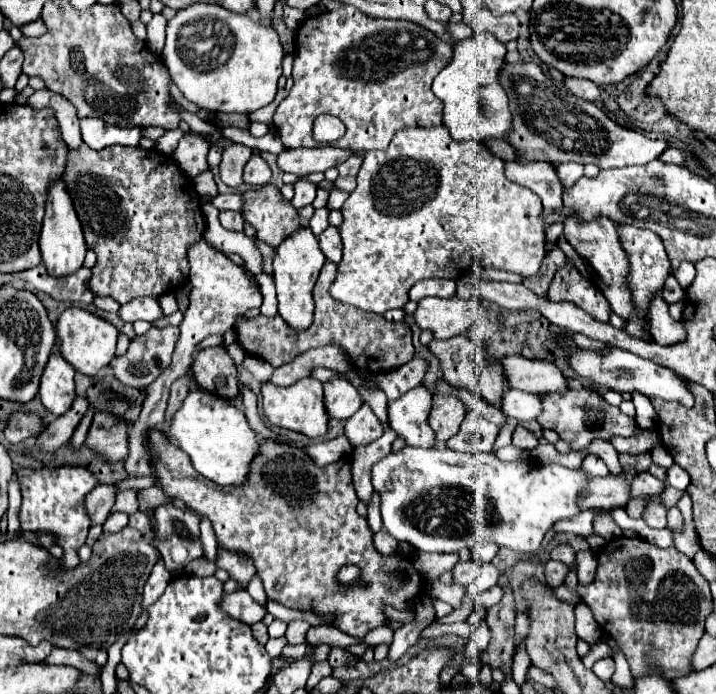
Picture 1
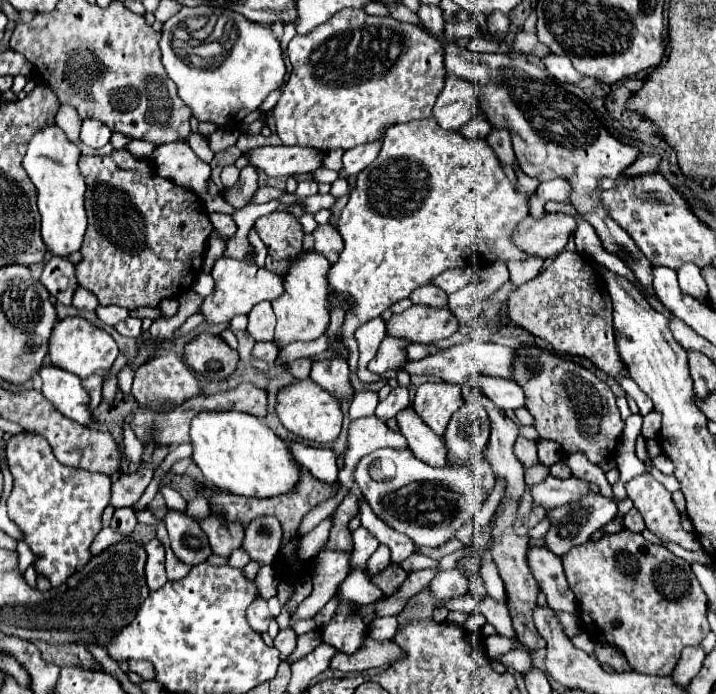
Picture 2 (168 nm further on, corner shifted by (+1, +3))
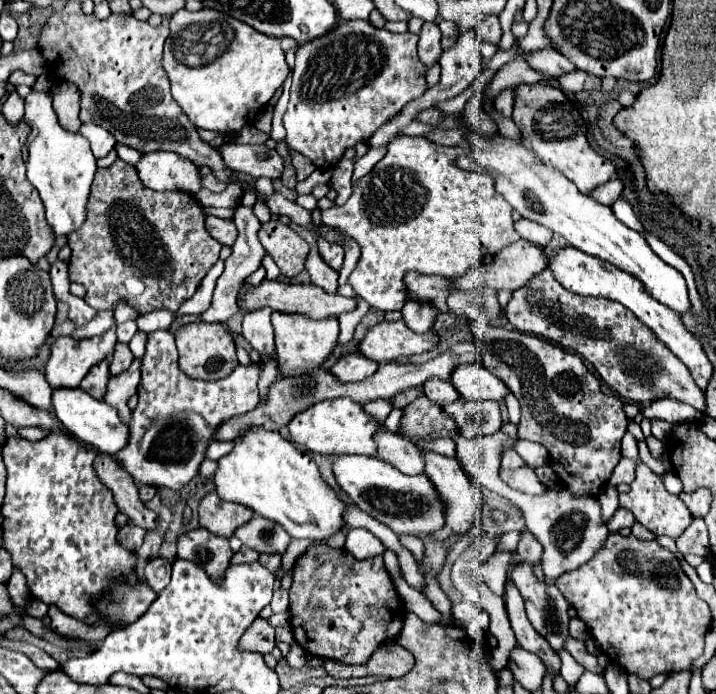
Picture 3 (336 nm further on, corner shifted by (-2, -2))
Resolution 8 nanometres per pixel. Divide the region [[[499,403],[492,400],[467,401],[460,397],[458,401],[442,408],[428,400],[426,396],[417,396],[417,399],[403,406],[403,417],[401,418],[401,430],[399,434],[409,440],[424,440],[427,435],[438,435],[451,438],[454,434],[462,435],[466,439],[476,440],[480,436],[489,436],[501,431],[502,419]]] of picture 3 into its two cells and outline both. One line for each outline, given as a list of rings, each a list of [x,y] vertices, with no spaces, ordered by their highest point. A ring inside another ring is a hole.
[[[417,396],[417,399],[403,406],[403,414],[399,434],[409,440],[424,440],[430,434],[443,438],[459,434],[459,426],[444,408],[435,405],[426,396]]]
[[[460,397],[444,408],[446,414],[459,426],[459,435],[476,440],[501,431],[502,419],[499,403],[492,400],[467,401]]]

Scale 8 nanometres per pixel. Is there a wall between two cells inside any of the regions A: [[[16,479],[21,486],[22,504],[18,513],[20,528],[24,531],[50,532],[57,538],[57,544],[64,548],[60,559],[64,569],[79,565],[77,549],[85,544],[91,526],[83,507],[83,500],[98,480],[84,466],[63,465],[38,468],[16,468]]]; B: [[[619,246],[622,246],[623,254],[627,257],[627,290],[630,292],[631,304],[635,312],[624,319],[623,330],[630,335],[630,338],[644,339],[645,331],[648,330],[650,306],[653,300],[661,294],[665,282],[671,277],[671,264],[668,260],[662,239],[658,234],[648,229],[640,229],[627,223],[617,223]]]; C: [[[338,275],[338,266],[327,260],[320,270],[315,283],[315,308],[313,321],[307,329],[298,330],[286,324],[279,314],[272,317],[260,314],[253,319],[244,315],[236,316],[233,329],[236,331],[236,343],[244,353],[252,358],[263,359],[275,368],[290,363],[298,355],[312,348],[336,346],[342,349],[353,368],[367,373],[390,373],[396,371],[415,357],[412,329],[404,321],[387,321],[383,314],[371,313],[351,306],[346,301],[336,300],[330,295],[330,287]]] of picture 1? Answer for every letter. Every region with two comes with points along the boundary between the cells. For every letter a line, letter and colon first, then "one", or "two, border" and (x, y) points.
A: one
B: one
C: one

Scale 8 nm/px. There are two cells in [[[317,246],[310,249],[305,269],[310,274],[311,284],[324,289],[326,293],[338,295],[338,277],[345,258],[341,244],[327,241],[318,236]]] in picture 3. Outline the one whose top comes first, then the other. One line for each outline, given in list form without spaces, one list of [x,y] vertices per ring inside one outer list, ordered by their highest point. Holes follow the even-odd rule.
[[[318,236],[317,238],[316,248],[318,248],[322,260],[324,260],[328,266],[332,267],[332,269],[340,272],[345,258],[344,248],[341,247],[341,244],[327,241],[326,238],[322,236]]]
[[[318,248],[310,249],[308,258],[305,261],[305,269],[310,274],[311,284],[317,285],[318,288],[324,289],[326,293],[338,295],[338,277],[339,272],[328,266],[318,252]]]

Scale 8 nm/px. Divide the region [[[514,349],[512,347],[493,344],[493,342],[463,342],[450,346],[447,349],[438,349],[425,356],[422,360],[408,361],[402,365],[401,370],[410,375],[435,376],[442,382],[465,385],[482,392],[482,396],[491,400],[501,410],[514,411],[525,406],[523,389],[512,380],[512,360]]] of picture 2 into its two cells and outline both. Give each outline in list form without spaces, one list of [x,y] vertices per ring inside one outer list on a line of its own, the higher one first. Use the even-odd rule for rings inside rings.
[[[463,342],[450,346],[447,349],[438,349],[425,356],[422,360],[408,361],[402,365],[401,370],[410,375],[427,375],[435,376],[442,382],[449,384],[465,385],[473,374],[485,374],[498,378],[512,380],[512,360],[514,349],[512,347],[493,344],[493,342]]]
[[[477,373],[470,376],[467,383],[468,387],[482,392],[482,396],[501,410],[514,411],[525,406],[524,391],[513,380]]]

